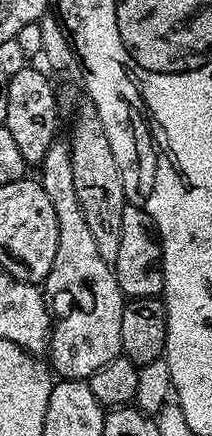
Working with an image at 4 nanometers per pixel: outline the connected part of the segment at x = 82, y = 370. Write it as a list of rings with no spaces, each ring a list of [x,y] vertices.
[[[56,142],[49,146],[49,154],[45,154],[41,165],[41,183],[45,194],[49,194],[49,202],[53,202],[53,210],[57,214],[57,258],[53,258],[53,266],[45,281],[45,296],[49,301],[49,311],[53,317],[53,327],[49,341],[49,364],[62,379],[87,380],[101,366],[113,362],[123,351],[121,346],[121,314],[125,307],[123,291],[115,277],[112,265],[101,258],[97,251],[97,238],[89,231],[89,222],[85,222],[85,214],[81,210],[81,202],[77,202],[77,190],[73,190],[73,162],[68,145]]]

